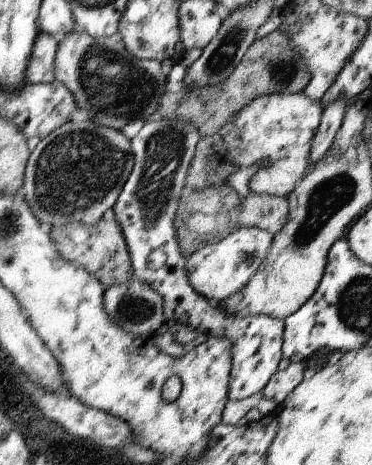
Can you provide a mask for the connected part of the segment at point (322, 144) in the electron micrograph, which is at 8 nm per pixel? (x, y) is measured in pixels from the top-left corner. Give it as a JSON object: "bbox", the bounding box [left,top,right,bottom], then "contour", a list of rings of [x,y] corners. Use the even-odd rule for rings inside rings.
{"bbox":[308,98,349,171],"contour":[[[339,98],[336,102],[328,104],[323,109],[322,119],[316,133],[314,134],[311,150],[310,150],[310,167],[308,171],[313,168],[315,163],[318,163],[322,159],[326,152],[330,149],[330,146],[335,140],[335,135],[340,129],[345,109],[349,105],[349,101],[345,98]]]}

